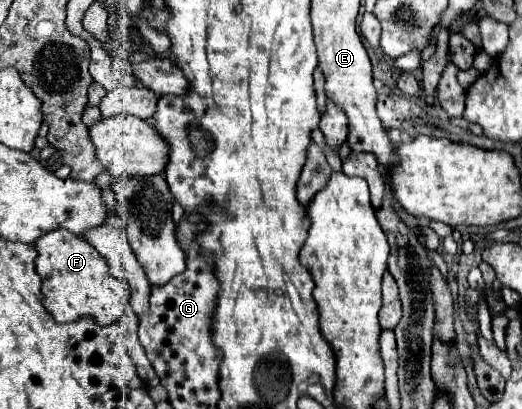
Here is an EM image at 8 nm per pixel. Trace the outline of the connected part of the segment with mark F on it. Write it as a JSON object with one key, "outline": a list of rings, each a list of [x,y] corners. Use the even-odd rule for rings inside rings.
{"outline":[[[65,229],[45,233],[35,243],[37,273],[41,277],[43,305],[57,323],[71,323],[81,317],[93,317],[97,325],[111,325],[119,321],[129,303],[129,285],[115,279],[105,265],[105,259],[81,237]]]}

